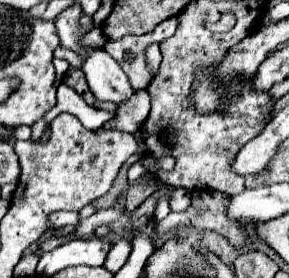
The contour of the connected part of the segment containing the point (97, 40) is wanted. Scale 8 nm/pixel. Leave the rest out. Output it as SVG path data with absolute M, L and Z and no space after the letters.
M95 26L90 32L88 32L80 44L82 46L98 46L102 47L106 42L106 38L102 32L101 26Z

